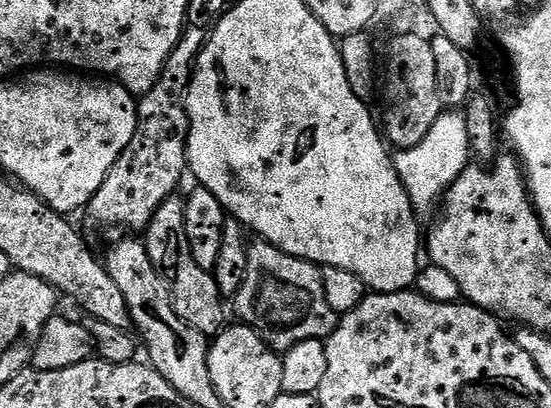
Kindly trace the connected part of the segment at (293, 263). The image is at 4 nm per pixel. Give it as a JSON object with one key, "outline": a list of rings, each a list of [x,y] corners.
{"outline":[[[264,241],[254,242],[249,248],[247,263],[247,277],[243,277],[243,285],[239,293],[232,300],[231,307],[237,310],[237,315],[244,326],[252,331],[257,331],[262,339],[278,353],[290,351],[299,341],[311,341],[329,338],[329,335],[337,327],[338,316],[327,305],[327,296],[323,294],[323,281],[321,280],[321,267],[316,263],[308,263],[306,259],[300,259],[294,255],[288,255],[280,251],[275,245]]]}

